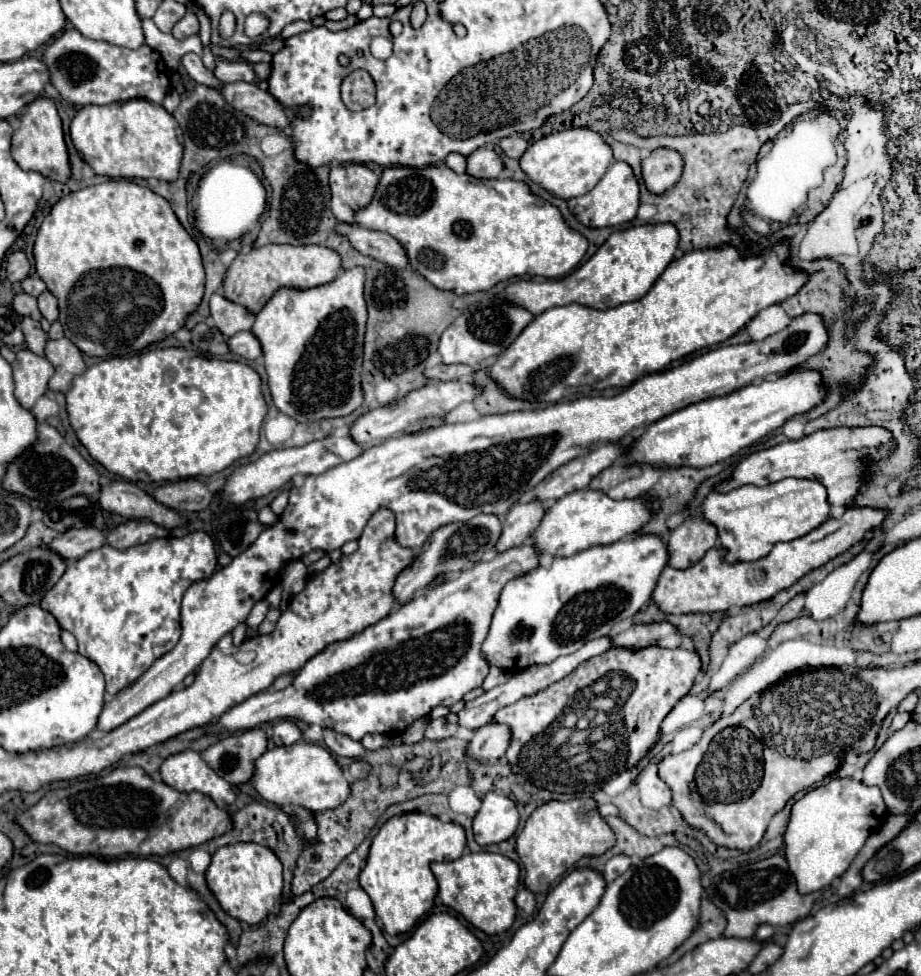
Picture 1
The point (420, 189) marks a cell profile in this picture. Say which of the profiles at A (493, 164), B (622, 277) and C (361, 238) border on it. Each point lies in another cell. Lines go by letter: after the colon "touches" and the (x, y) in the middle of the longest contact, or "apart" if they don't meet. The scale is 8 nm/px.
A: touches (482, 178)
B: touches (559, 277)
C: touches (390, 235)

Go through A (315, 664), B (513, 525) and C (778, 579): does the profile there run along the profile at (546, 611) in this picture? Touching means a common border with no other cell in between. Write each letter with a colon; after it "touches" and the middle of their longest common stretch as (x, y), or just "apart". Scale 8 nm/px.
A: touches (496, 607)
B: apart
C: touches (657, 582)

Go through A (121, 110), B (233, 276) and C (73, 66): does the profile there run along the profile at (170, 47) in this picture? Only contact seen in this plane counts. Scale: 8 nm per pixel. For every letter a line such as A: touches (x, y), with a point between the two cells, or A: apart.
A: apart
B: apart
C: touches (150, 47)

